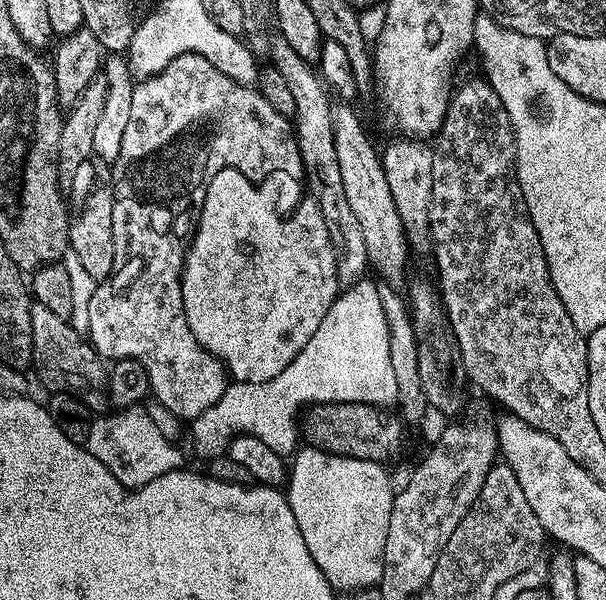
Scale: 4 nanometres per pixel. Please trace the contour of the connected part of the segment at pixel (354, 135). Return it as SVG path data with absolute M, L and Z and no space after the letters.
M337 104L332 110L332 130L335 137L335 151L338 154L339 171L342 176L342 189L350 204L352 217L357 219L362 230L363 243L371 268L376 269L385 282L396 287L405 280L404 267L408 259L408 240L404 234L401 217L394 206L389 184L386 183L384 169L375 155L374 147L362 129L357 115L349 104Z

